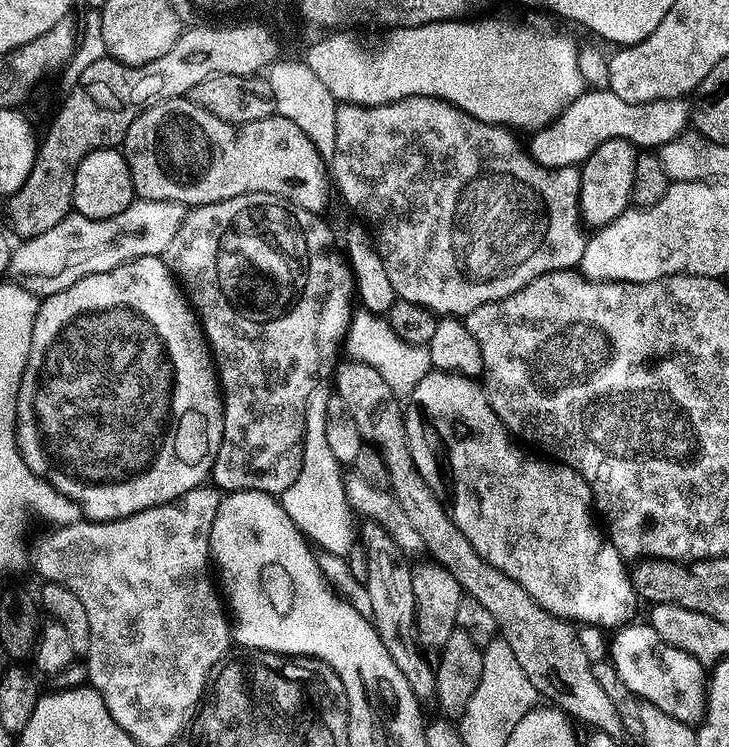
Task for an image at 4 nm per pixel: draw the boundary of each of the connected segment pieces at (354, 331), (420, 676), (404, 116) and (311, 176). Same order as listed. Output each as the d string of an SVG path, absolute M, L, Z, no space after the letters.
M365 308L357 309L349 320L344 336L344 343L348 350L347 355L354 360L362 361L371 368L379 368L386 384L399 400L412 395L418 382L432 370L432 359L425 345L412 345L402 342L387 319Z
M365 519L364 525L358 528L358 544L364 550L366 570L363 579L368 580L368 608L370 619L376 627L378 638L382 638L382 646L390 650L390 658L402 670L406 682L410 682L410 690L414 690L416 699L421 702L431 701L436 694L436 674L431 667L424 665L420 657L418 642L414 637L416 623L416 603L414 602L413 569L408 568L409 557L373 520Z
M412 96L412 97L411 97L411 98L410 98L410 99L406 99L406 100L399 100L399 101L398 101L398 102L394 102L394 103L393 103L393 104L383 104L383 105L382 105L382 106L374 106L374 107L373 107L373 108L361 108L361 107L360 107L360 106L359 106L359 105L355 105L355 104L346 104L346 103L341 103L341 104L340 104L340 105L339 105L339 108L338 108L338 110L337 110L337 138L336 138L336 152L335 152L335 153L333 153L333 155L332 155L332 156L331 156L331 157L330 157L330 163L332 163L332 164L333 164L333 168L330 168L330 176L331 176L331 179L332 179L332 180L333 180L333 178L334 178L334 179L336 179L336 188L337 188L337 190L338 190L338 191L340 191L340 196L341 196L341 198L342 198L342 199L344 199L344 200L345 200L345 202L346 202L346 203L348 203L348 204L349 204L349 206L350 206L350 207L352 207L352 208L353 208L353 210L354 210L354 211L356 211L356 212L357 212L357 214L358 214L358 215L360 215L360 216L361 216L361 217L360 217L360 216L357 216L357 217L359 217L359 219L360 219L360 220L361 220L361 221L363 221L363 223L364 223L364 224L365 224L365 225L367 225L367 227L368 227L368 228L369 228L369 229L371 229L371 231L372 231L372 232L373 232L373 233L374 233L374 240L375 240L375 243L376 243L376 244L377 244L377 245L379 245L379 250L380 250L380 257L381 257L381 258L382 258L382 262L383 262L383 263L384 263L384 265L385 265L385 266L386 266L386 274L387 274L387 275L388 275L388 277L389 277L389 278L390 278L390 286L394 286L394 290L395 290L395 291L396 291L396 295L397 295L397 297L399 297L399 299L401 299L401 300L405 300L405 301L406 301L406 302L410 302L410 303L411 303L411 304L416 304L416 305L417 305L417 306L419 306L419 308L425 308L425 309L427 309L427 310L428 310L428 311L429 311L429 312L431 312L431 313L433 313L433 314L435 314L435 315L436 315L436 316L437 316L437 317L440 317L440 318L463 318L463 317L466 317L466 316L469 316L469 314L471 314L471 313L472 313L472 312L473 312L473 311L474 311L474 310L478 310L478 306L482 306L482 305L483 305L483 304L489 304L489 303L490 303L490 302L494 302L494 301L495 301L495 300L505 300L505 298L507 298L507 297L508 297L508 296L509 296L509 295L510 295L510 294L514 294L514 293L515 293L515 292L517 292L517 290L518 290L518 289L520 289L520 288L521 288L521 287L522 287L522 286L526 286L526 285L527 285L527 284L529 284L529 283L530 283L530 282L534 282L534 281L535 281L535 280L536 280L536 279L538 279L538 277L539 277L539 276L541 276L541 275L542 275L542 274L550 274L550 273L551 273L551 272L563 272L563 271L565 271L565 270L572 270L572 269L575 269L575 268L576 268L576 267L577 267L577 265L579 265L579 262L580 262L580 259L581 259L581 258L582 258L582 250L583 250L583 249L584 249L584 241L585 241L585 239L586 239L586 234L585 234L585 231L584 231L584 233L583 233L583 232L582 232L582 231L581 231L581 230L580 230L580 228L581 228L581 229L582 229L582 221L581 221L581 219L580 219L580 169L579 169L579 167L574 167L574 168L544 168L544 167L542 167L542 166L541 166L541 165L540 165L540 164L537 164L537 163L536 163L536 161L535 161L535 160L533 160L533 159L532 159L532 157L531 157L531 156L529 156L529 155L527 155L527 154L525 154L525 153L524 153L524 152L523 152L523 151L520 151L520 152L521 152L521 153L520 153L520 152L518 152L518 148L517 148L517 146L516 146L516 142L515 142L515 140L514 140L514 139L513 139L513 138L512 138L512 136L513 136L513 133L512 133L512 132L511 132L511 131L509 131L509 129L507 129L507 128L505 128L505 127L503 127L503 126L497 126L497 125L494 125L494 124L484 124L484 123L482 123L482 121L481 121L481 120L475 120L475 119L473 119L473 117L472 117L472 116L465 116L465 115L464 115L464 113L463 113L463 112L458 112L458 111L456 111L456 109L455 109L455 108L453 108L453 107L451 107L451 106L449 106L449 105L447 105L447 104L445 104L445 103L443 103L443 102L441 102L441 101L438 101L438 100L429 100L429 99L428 99L428 97L427 97L427 96Z
M176 96L173 100L160 100L157 104L150 104L138 118L134 118L134 122L130 126L130 130L126 130L126 138L122 145L122 151L126 162L130 166L130 178L132 179L133 193L141 200L169 200L170 202L178 202L185 206L199 206L202 204L213 204L214 202L222 202L226 198L238 198L242 194L250 194L251 192L261 192L262 194L274 194L280 196L284 200L288 200L291 204L297 204L300 208L305 208L308 212L321 213L324 209L326 200L326 168L323 168L322 157L313 147L312 142L307 136L300 131L298 126L292 121L288 121L286 117L279 114L259 120L258 122L250 122L249 124L227 124L222 122L222 118L214 118L214 114L210 114L206 110L202 110L202 106L195 104L191 98Z

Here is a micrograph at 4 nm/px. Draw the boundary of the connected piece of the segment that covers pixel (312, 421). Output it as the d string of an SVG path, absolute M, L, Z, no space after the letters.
M316 392L316 396L310 396L310 402L306 402L304 461L300 464L296 481L282 493L282 503L286 514L290 514L290 518L296 523L296 529L303 536L317 549L325 548L330 555L340 558L347 557L354 547L354 512L349 508L344 493L344 478L342 465L334 458L326 439L324 392Z

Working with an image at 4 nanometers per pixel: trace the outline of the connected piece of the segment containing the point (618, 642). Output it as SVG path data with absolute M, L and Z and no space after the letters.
M629 622L615 629L607 645L607 655L614 670L618 670L618 678L622 678L622 682L626 682L643 703L658 706L662 714L670 714L670 718L678 718L683 724L696 726L704 719L708 705L705 665L686 654L686 650L678 650L658 638L651 624Z

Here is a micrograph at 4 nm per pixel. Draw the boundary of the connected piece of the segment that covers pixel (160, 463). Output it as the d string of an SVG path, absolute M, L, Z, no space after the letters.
M160 256L128 260L114 270L90 274L74 282L74 286L66 286L66 290L40 300L28 365L22 376L16 403L16 439L20 445L20 456L28 468L36 476L53 484L63 496L68 496L79 504L88 520L121 520L147 508L169 504L182 494L201 487L209 479L216 461L223 429L224 401L216 374L216 361L212 359L212 349L208 346L208 339L204 337L204 330L196 313L192 311L184 289Z

